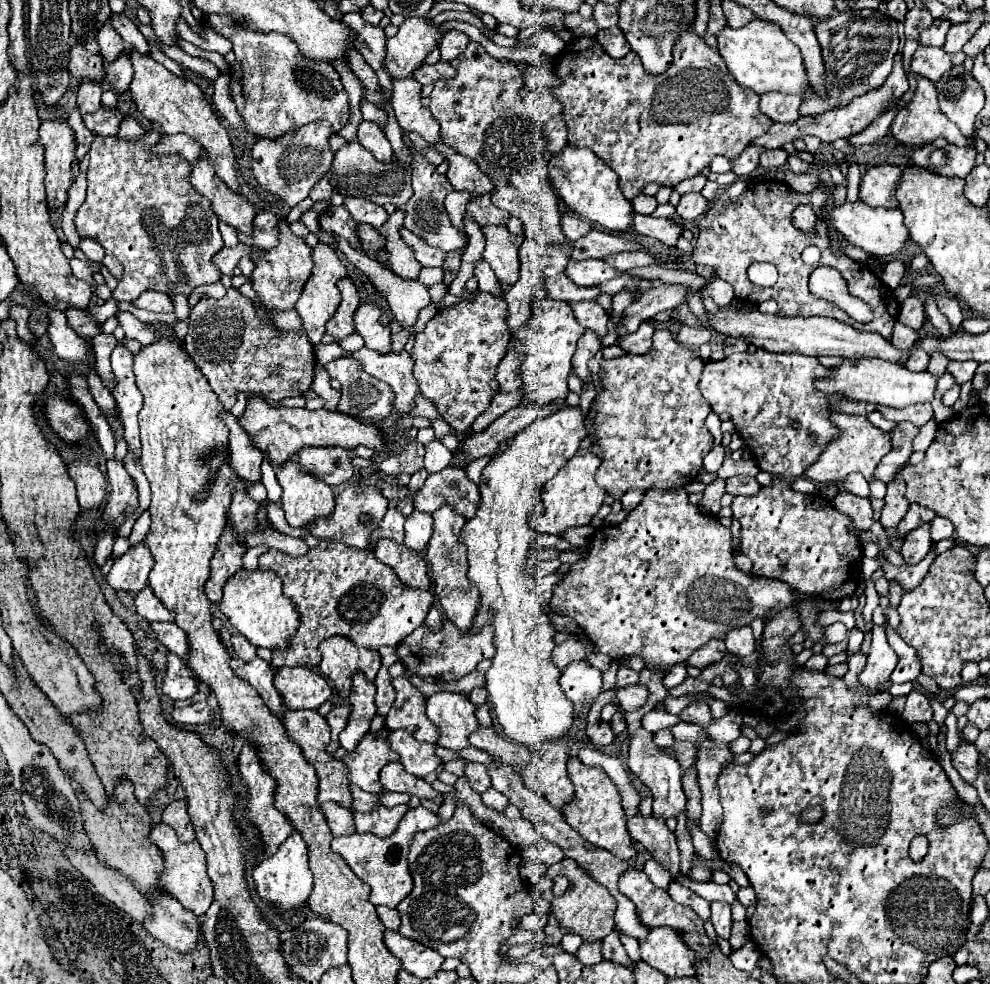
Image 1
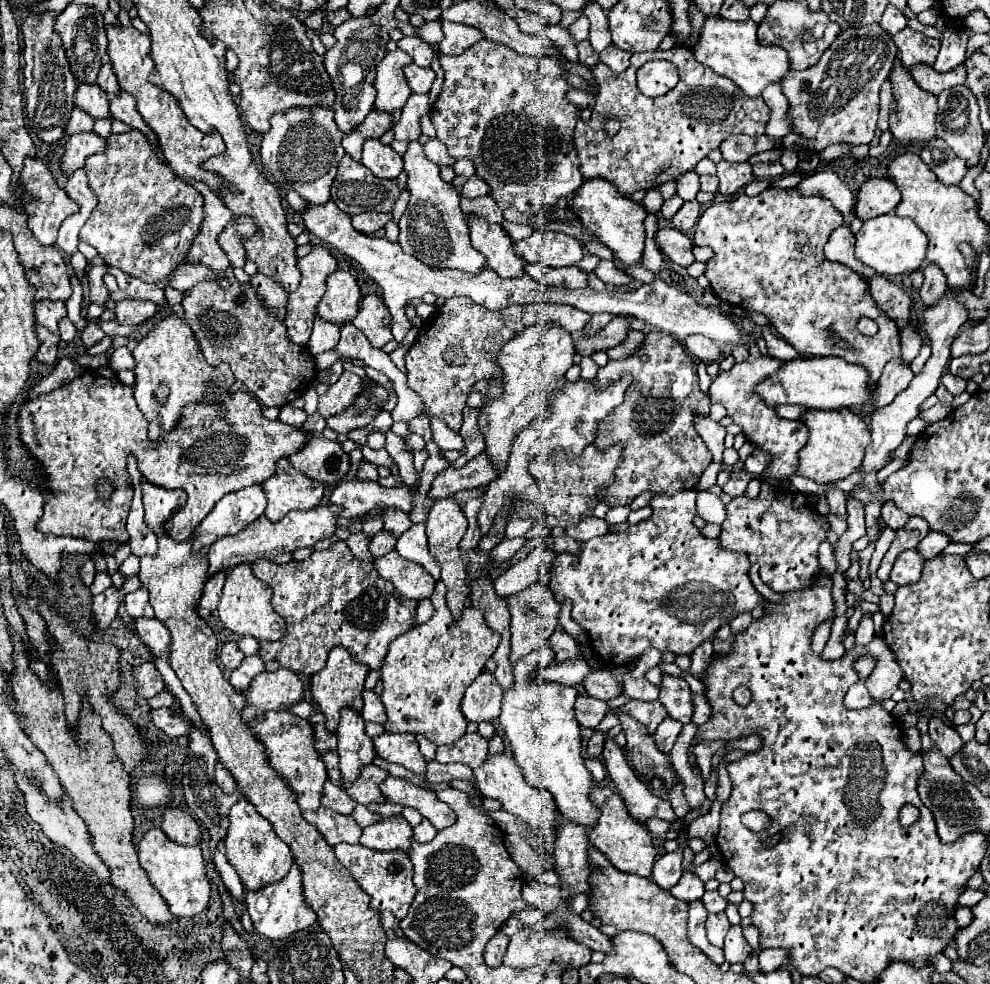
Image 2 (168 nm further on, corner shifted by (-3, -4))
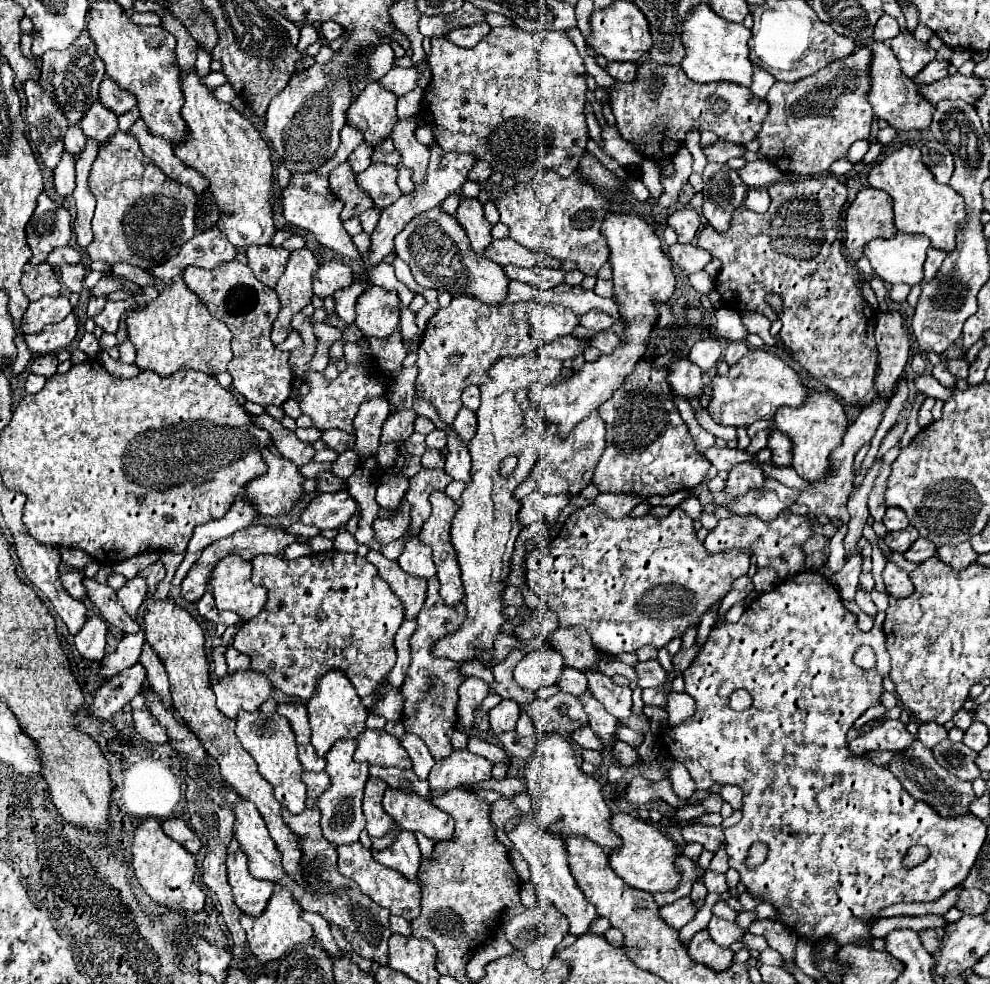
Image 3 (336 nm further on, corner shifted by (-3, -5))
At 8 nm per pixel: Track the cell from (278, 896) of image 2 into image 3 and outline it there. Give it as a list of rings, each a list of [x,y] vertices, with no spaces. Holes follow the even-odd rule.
[[[279,887],[271,895],[271,901],[267,903],[267,909],[259,917],[247,917],[243,913],[241,915],[241,925],[243,925],[245,933],[247,933],[247,945],[249,945],[251,955],[255,955],[259,961],[267,963],[267,961],[277,959],[283,953],[291,951],[293,945],[311,939],[313,937],[313,927],[307,921],[301,919],[301,913],[303,913],[303,909],[291,897],[291,891],[283,889],[283,887]]]

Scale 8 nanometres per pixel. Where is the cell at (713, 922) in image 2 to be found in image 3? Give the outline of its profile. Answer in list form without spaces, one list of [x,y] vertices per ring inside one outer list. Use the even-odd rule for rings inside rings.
[[[711,917],[709,925],[707,925],[707,931],[711,935],[711,939],[721,945],[721,947],[729,947],[731,943],[739,941],[741,935],[743,935],[743,929],[737,927],[737,923],[729,923],[725,919],[719,919],[719,917]]]

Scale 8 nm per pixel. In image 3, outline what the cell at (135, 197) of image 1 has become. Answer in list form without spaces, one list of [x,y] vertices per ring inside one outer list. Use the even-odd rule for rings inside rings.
[[[117,131],[111,135],[111,141],[107,145],[99,147],[99,155],[93,161],[91,173],[89,173],[89,189],[97,199],[95,217],[91,221],[93,225],[93,241],[87,247],[87,255],[95,261],[107,261],[109,265],[115,263],[129,263],[141,269],[149,269],[153,265],[153,259],[159,255],[159,263],[167,257],[173,257],[183,243],[187,243],[195,235],[195,205],[197,195],[193,189],[169,179],[157,165],[153,165],[141,151],[137,139],[131,133]]]

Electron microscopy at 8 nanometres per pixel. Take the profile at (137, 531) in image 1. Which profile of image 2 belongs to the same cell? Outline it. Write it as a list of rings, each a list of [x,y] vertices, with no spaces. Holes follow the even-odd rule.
[[[130,554],[130,556],[121,564],[119,570],[126,577],[138,574],[140,567],[140,558]]]

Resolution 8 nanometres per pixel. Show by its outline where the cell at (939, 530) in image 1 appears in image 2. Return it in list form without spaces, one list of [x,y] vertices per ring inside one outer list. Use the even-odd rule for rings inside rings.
[[[929,532],[929,534],[919,542],[917,552],[919,552],[925,560],[931,560],[931,558],[939,556],[947,544],[949,544],[947,536],[943,536],[941,532]]]

